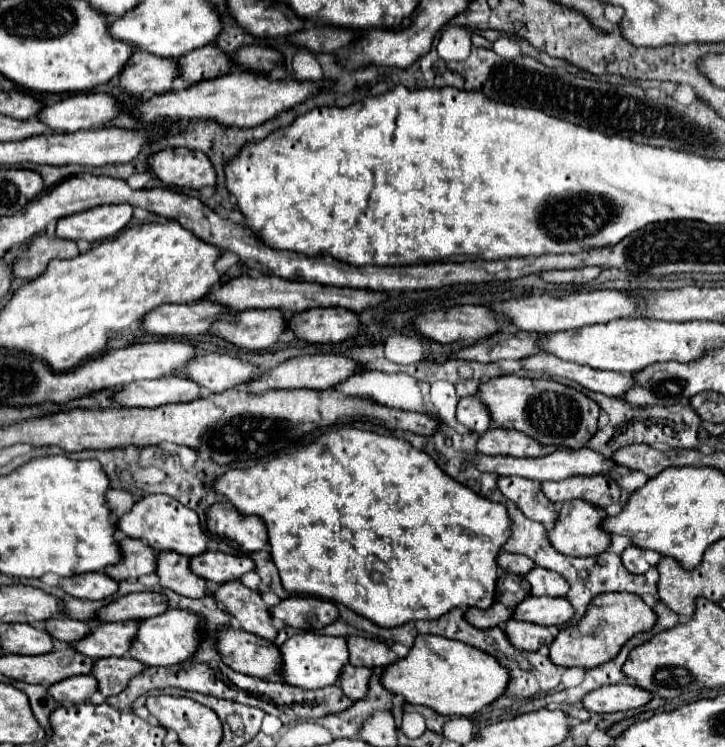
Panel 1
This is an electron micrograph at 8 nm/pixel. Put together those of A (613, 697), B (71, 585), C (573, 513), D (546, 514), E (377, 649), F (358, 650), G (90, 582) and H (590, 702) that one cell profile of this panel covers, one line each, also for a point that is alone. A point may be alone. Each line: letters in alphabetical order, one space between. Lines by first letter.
A H
B G
C
D
E F

